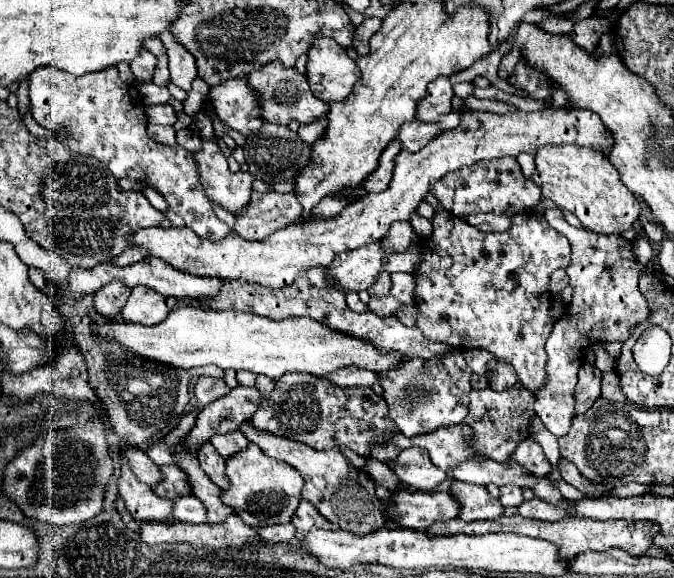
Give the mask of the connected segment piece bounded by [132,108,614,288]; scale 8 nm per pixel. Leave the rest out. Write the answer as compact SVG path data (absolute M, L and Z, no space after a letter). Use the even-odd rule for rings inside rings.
M548 108L540 112L508 112L508 114L494 114L494 112L464 112L460 126L450 132L440 134L420 152L406 152L402 150L396 156L396 168L390 186L384 192L368 194L352 202L340 216L330 220L306 222L306 224L292 224L274 232L264 242L248 242L238 234L230 234L226 240L212 242L194 236L190 228L146 228L132 234L132 244L146 248L152 256L162 258L170 266L178 268L180 272L196 274L196 276L210 276L210 278L224 278L224 280L244 280L262 284L266 288L282 288L292 284L300 272L306 272L314 266L326 266L334 260L336 254L354 250L372 242L382 240L392 222L396 220L410 220L410 214L418 208L424 196L430 192L432 184L438 182L452 170L462 166L472 166L480 160L494 160L502 156L518 156L520 152L536 154L546 144L576 144L588 146L598 150L606 156L612 148L612 136L596 112L582 110L582 108Z

